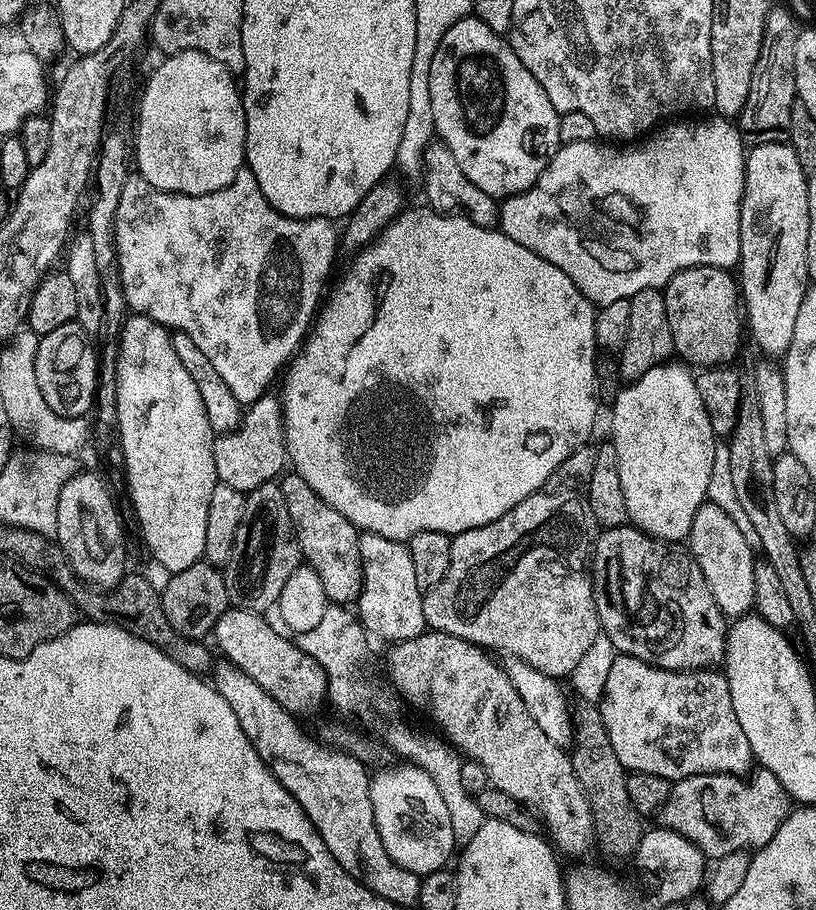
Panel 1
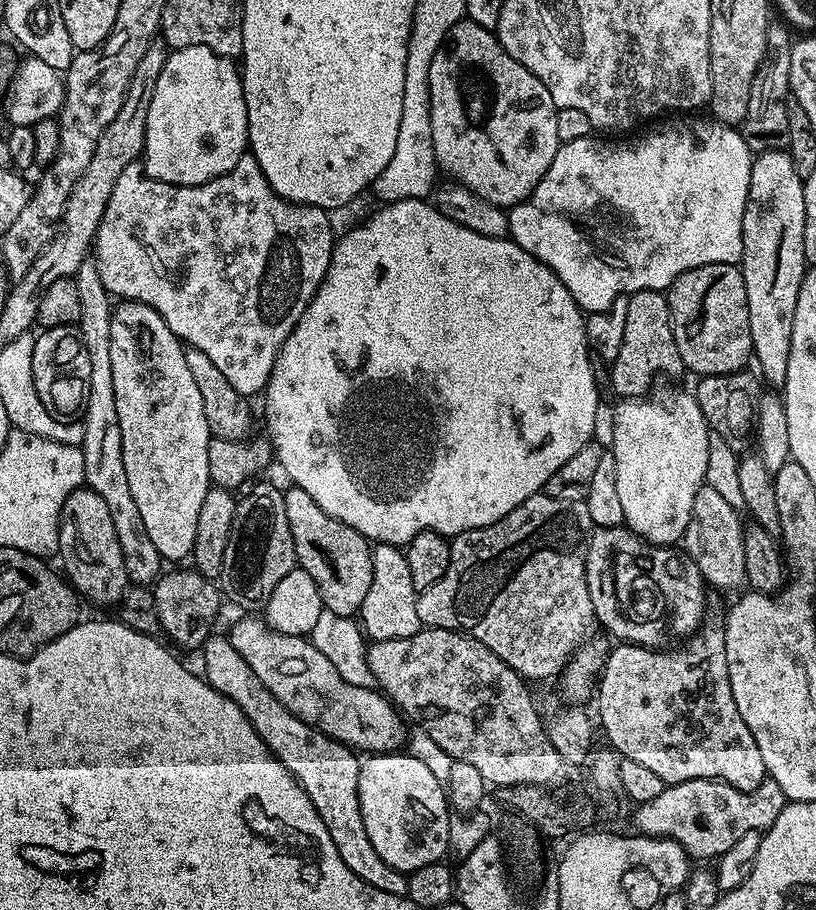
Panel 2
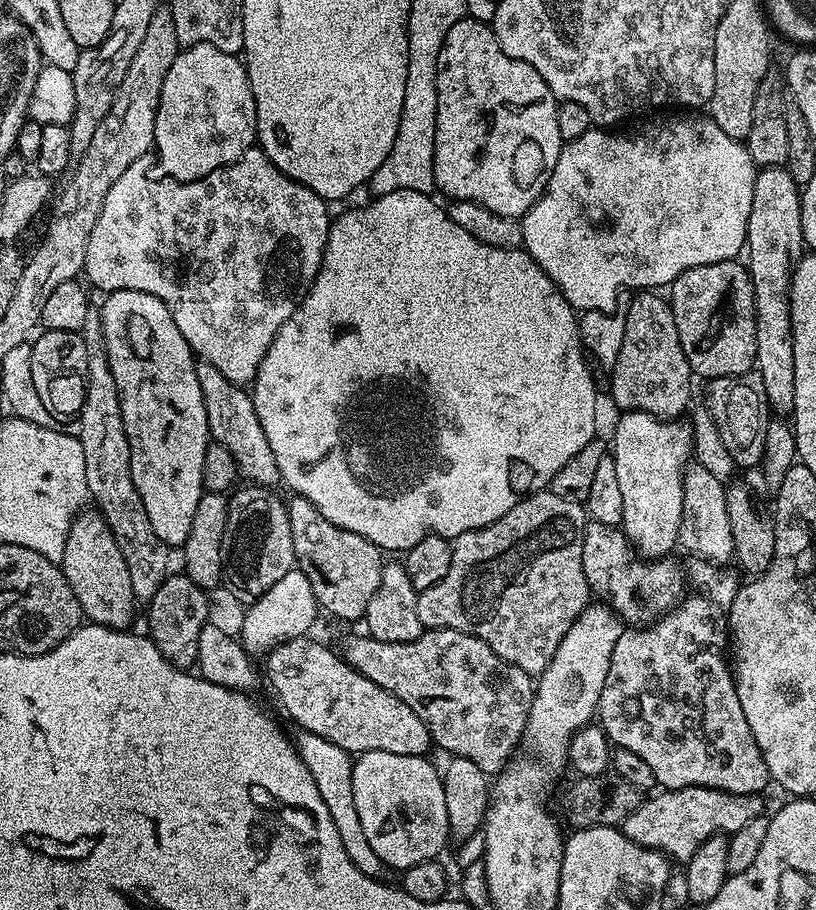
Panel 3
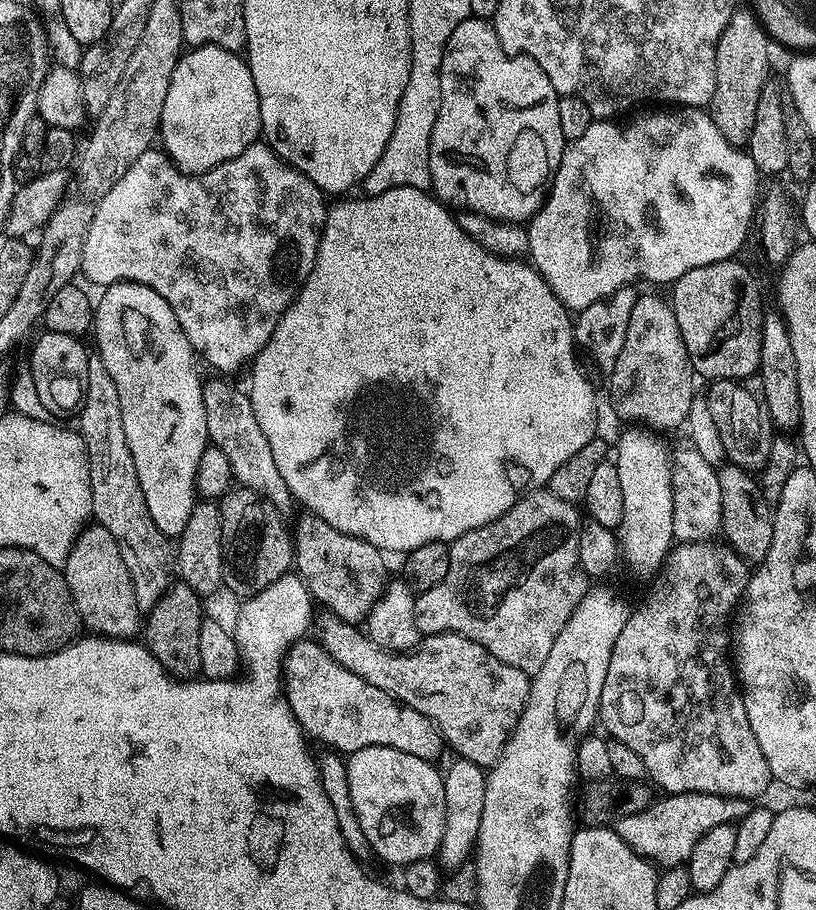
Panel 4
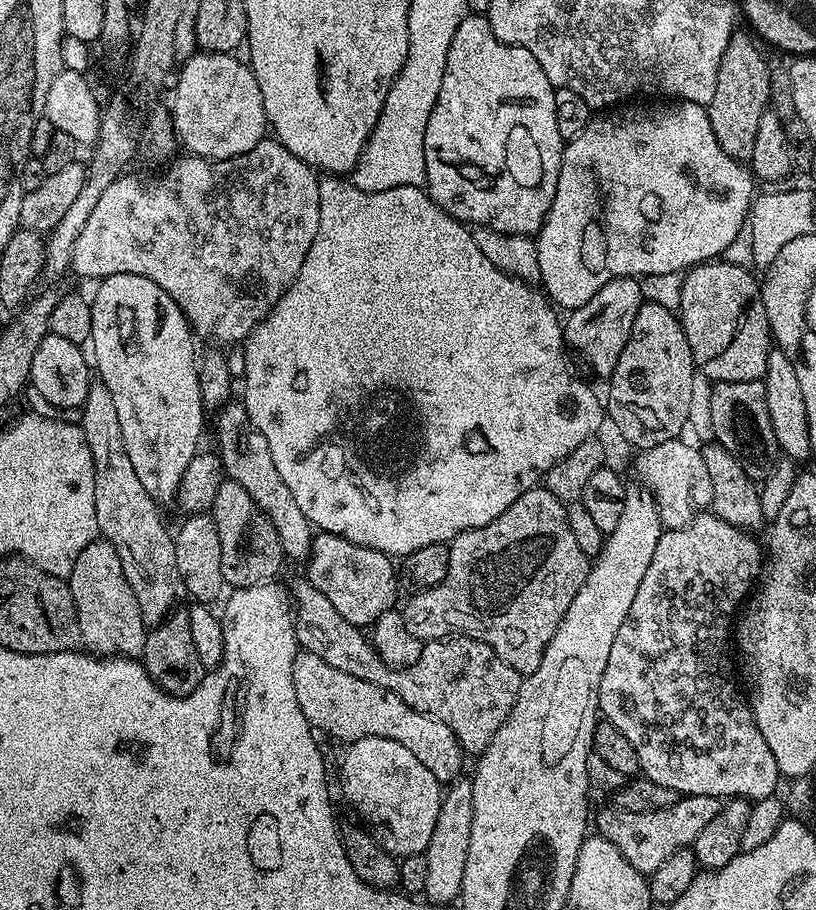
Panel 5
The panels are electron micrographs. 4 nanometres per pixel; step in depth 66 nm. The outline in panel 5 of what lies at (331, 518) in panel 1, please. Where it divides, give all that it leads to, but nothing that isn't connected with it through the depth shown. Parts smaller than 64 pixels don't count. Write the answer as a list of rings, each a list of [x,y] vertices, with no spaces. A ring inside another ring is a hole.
[[[317,531],[312,537],[312,553],[306,561],[306,579],[334,605],[334,610],[357,626],[371,626],[382,614],[393,611],[398,593],[398,568],[384,552],[358,546],[341,536]]]

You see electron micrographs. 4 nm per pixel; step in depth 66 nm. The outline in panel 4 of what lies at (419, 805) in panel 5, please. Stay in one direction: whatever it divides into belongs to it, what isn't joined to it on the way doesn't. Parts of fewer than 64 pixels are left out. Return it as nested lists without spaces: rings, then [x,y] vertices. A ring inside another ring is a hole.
[[[366,746],[362,750],[351,753],[347,757],[348,765],[348,785],[350,786],[350,802],[354,814],[358,818],[358,822],[362,826],[362,834],[366,834],[369,849],[374,853],[377,852],[382,859],[388,864],[397,864],[403,866],[410,862],[418,862],[419,860],[433,859],[440,851],[440,843],[442,842],[442,830],[446,826],[446,794],[444,793],[444,777],[441,769],[436,769],[435,763],[423,760],[422,758],[414,758],[414,754],[402,754],[402,750],[394,750],[390,746]]]

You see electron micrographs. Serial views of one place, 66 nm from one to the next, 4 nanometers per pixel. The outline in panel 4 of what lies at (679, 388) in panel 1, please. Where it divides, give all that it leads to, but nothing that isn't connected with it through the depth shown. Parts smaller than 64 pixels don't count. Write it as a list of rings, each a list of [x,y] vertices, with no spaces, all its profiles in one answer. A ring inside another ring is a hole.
[[[628,430],[620,436],[620,445],[614,448],[614,463],[618,470],[618,479],[622,485],[622,522],[618,529],[618,552],[628,563],[632,572],[641,572],[652,577],[663,568],[669,552],[674,547],[674,510],[672,502],[672,470],[670,452],[655,440],[657,437],[648,430]]]

